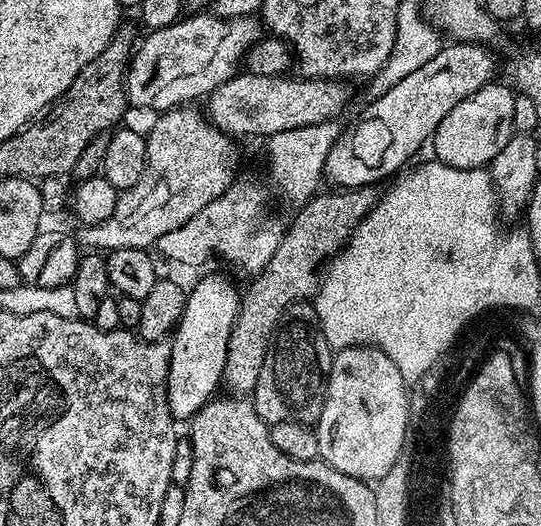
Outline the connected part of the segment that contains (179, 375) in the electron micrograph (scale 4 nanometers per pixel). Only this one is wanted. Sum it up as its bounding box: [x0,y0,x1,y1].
[166,277,239,419]

